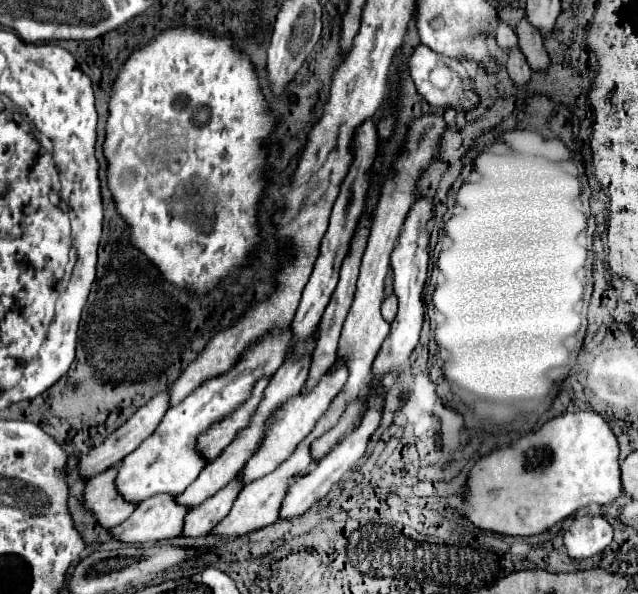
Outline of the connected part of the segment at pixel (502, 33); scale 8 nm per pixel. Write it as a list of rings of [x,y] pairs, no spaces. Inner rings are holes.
[[[499,21],[497,25],[497,31],[495,31],[495,39],[497,39],[497,45],[503,49],[503,51],[509,51],[513,47],[517,47],[517,35],[515,35],[515,29],[503,21]]]

